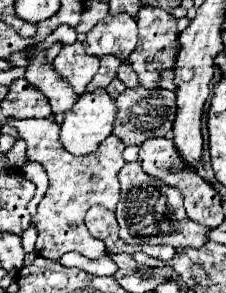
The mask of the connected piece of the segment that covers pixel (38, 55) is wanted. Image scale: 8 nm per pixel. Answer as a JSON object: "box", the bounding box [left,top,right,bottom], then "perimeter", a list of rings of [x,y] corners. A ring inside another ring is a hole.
{"box":[24,50,78,114],"perimeter":[[[32,50],[28,54],[30,62],[26,66],[26,74],[24,78],[40,88],[40,92],[44,92],[52,104],[54,114],[56,112],[66,112],[74,106],[74,102],[78,100],[78,94],[72,90],[72,86],[52,68],[52,62],[48,62],[46,52],[44,50]]]}

